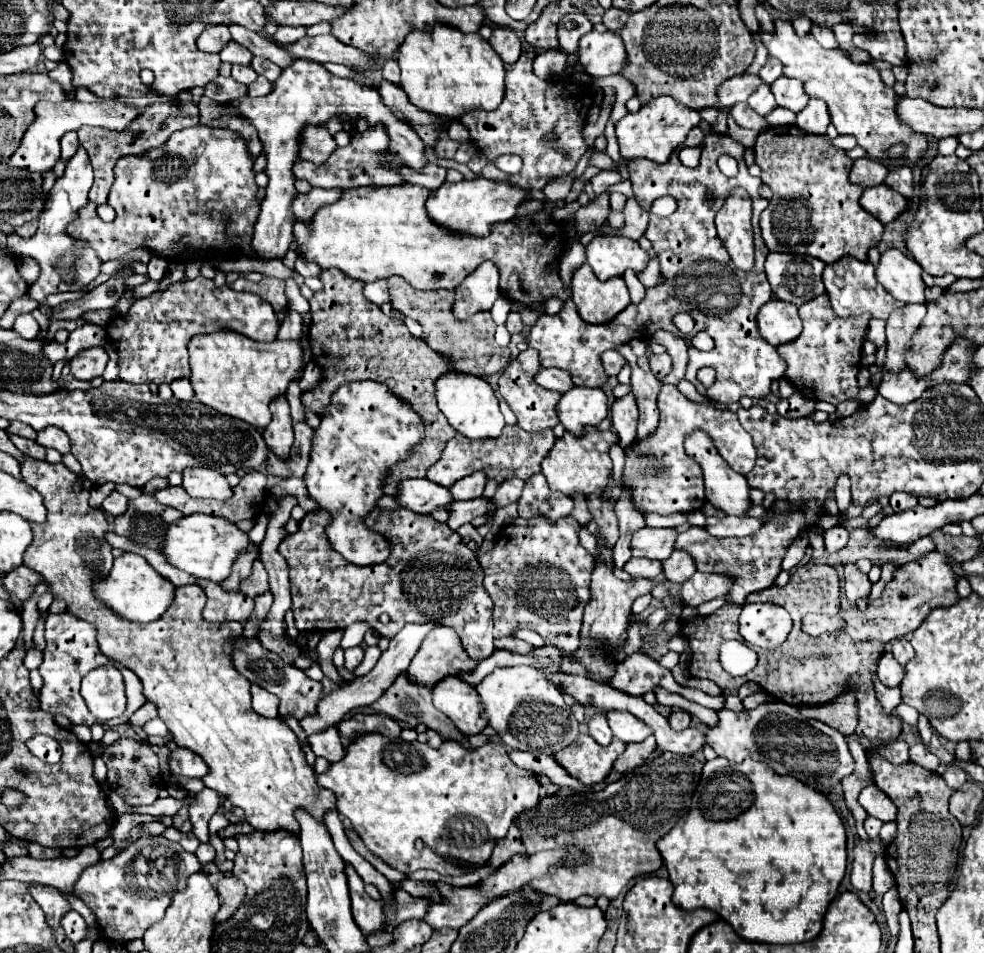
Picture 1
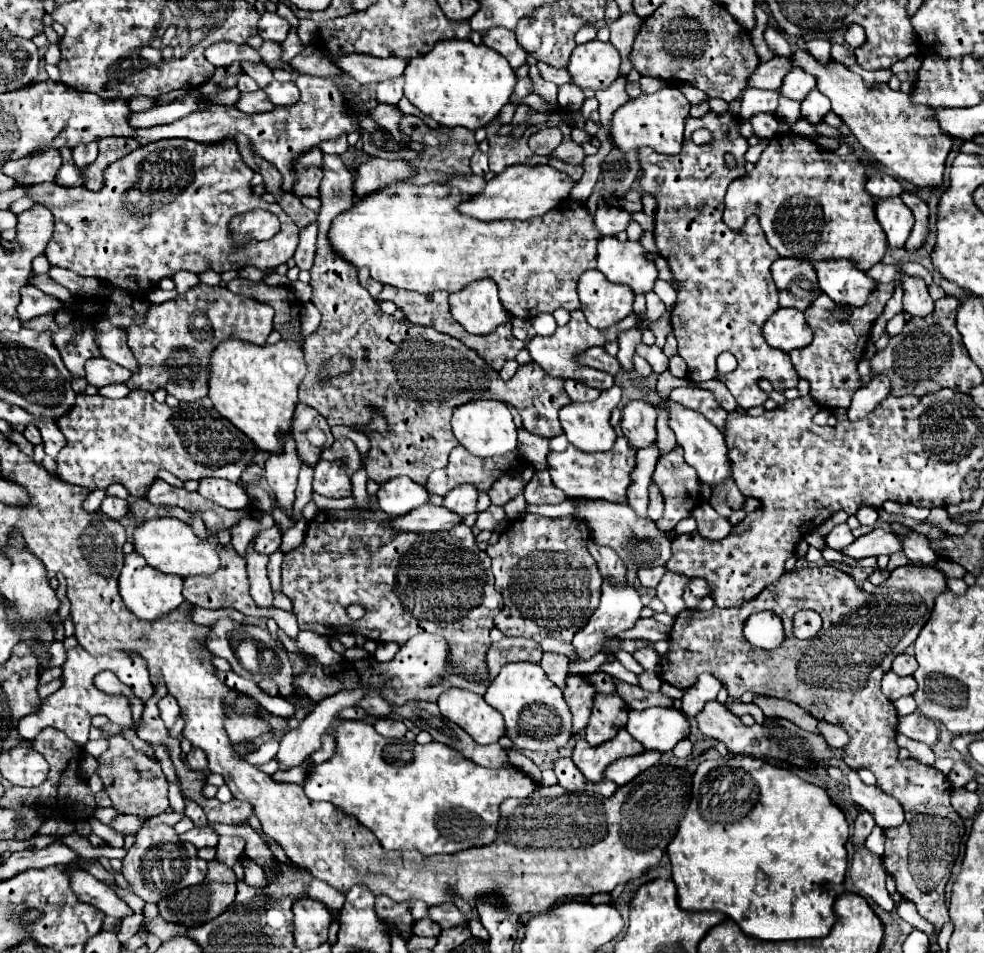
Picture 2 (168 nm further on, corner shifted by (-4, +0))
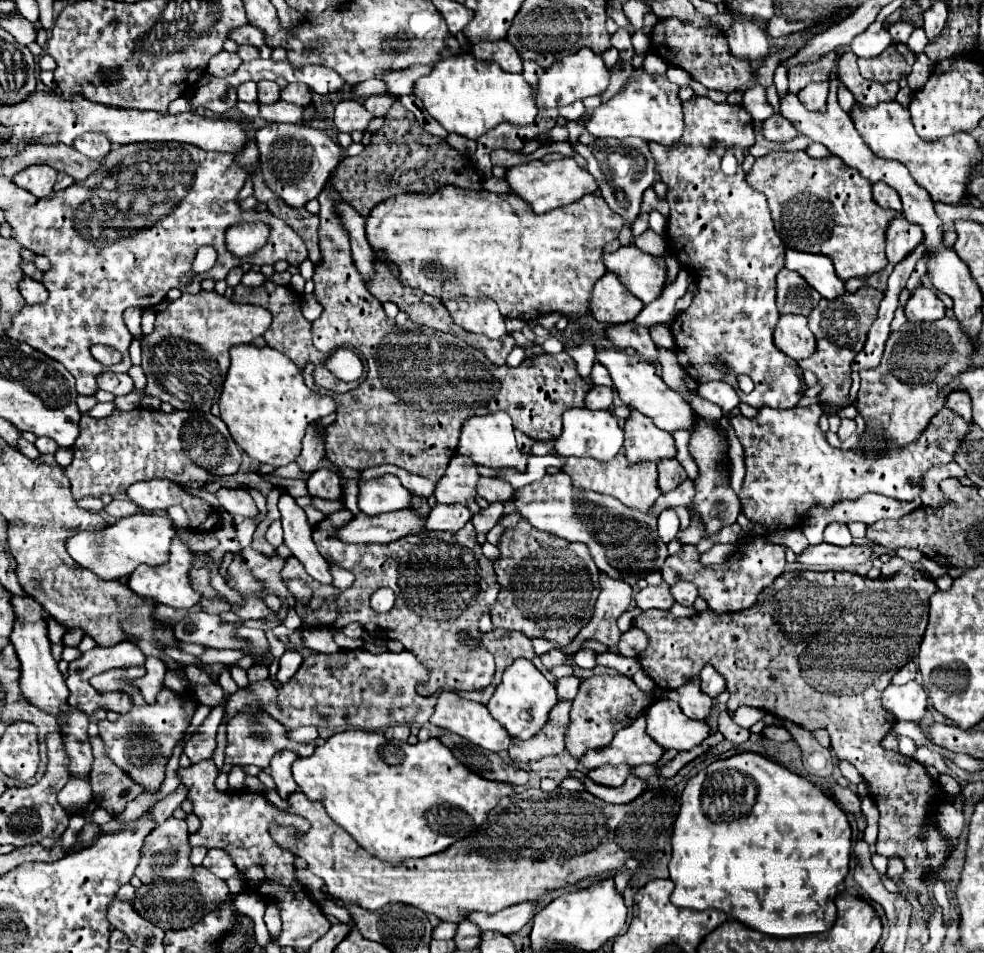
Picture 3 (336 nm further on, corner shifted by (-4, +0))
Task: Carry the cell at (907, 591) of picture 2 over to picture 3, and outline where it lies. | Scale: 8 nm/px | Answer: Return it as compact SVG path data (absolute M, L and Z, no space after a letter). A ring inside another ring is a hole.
M908 565L890 579L874 581L874 585L872 579L848 571L786 571L758 595L754 607L736 613L716 615L708 609L694 617L674 617L670 611L644 611L632 619L632 625L642 629L648 637L648 645L638 655L638 661L660 689L680 687L688 677L700 675L706 663L712 663L728 681L728 711L748 705L772 713L782 721L792 721L808 731L826 729L834 753L860 771L880 811L876 851L886 857L902 857L906 865L902 887L916 891L922 903L930 901L924 877L930 871L942 869L948 845L934 825L928 827L928 839L918 839L916 835L924 829L934 811L942 787L926 773L924 765L902 753L886 751L880 745L896 723L894 715L880 705L880 697L894 673L918 657L928 623L928 599L934 591L934 581Z

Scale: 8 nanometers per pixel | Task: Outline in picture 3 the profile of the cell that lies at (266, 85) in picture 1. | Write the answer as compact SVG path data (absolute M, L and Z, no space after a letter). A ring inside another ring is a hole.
M290 83L286 89L282 89L280 99L288 101L288 103L296 103L300 107L306 107L312 101L312 91L304 83Z

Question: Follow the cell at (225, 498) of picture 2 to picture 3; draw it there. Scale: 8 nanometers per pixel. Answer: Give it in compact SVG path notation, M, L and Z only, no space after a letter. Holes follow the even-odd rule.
M222 487L216 491L216 499L222 509L234 517L256 517L258 507L246 489L228 489Z

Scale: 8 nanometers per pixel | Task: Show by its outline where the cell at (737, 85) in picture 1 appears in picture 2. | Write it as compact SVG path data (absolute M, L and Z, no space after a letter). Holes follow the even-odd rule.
M770 59L756 67L756 71L748 77L746 87L758 87L758 89L780 89L784 75L790 71L788 59Z

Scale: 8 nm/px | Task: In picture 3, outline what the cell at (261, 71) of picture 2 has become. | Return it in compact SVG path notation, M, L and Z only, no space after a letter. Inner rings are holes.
M258 81L258 103L276 103L280 99L280 87L276 81Z

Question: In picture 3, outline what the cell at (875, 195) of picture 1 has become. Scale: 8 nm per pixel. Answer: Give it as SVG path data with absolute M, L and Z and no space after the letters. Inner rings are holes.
M900 215L896 221L892 221L892 225L886 231L886 257L892 265L898 265L920 243L922 243L922 229L914 227L912 223L906 223L906 219L902 219Z

